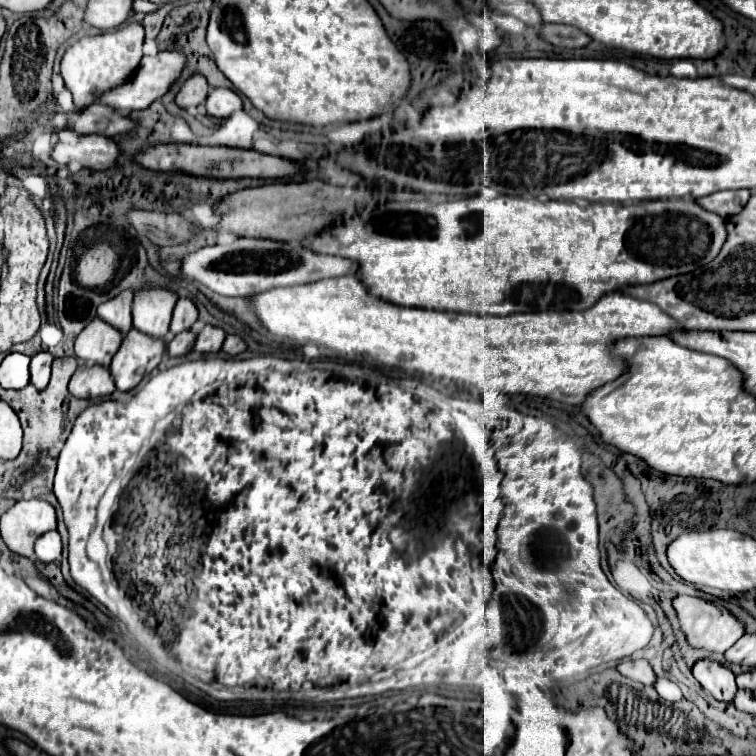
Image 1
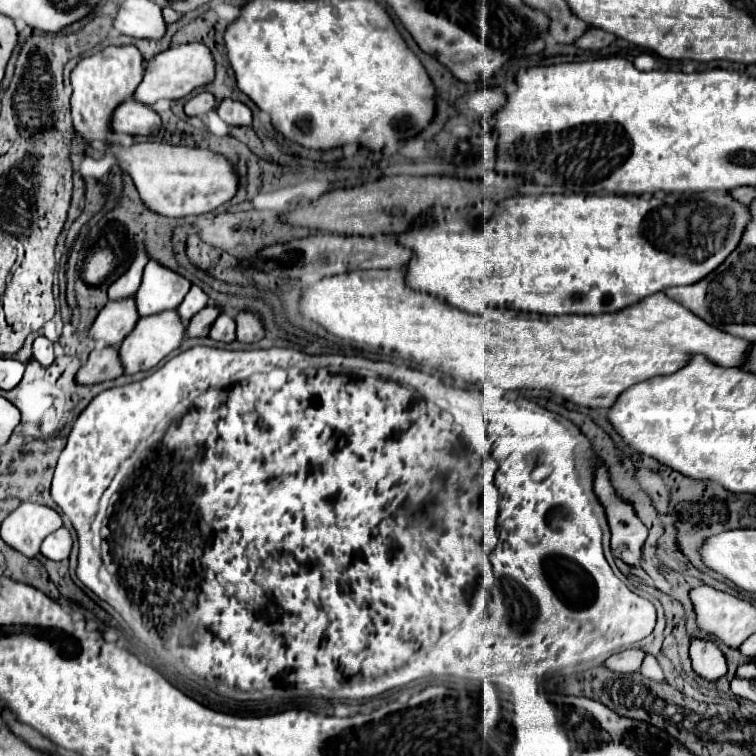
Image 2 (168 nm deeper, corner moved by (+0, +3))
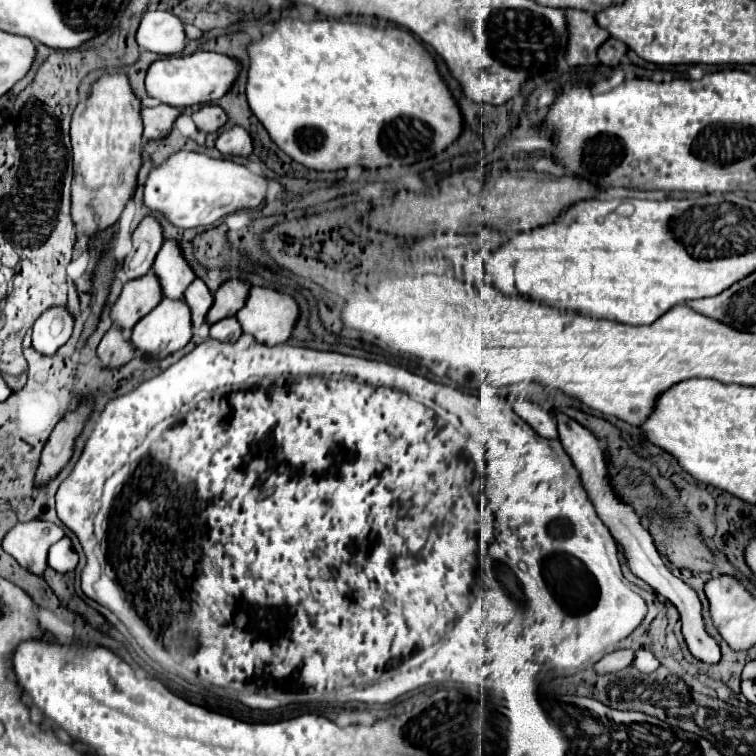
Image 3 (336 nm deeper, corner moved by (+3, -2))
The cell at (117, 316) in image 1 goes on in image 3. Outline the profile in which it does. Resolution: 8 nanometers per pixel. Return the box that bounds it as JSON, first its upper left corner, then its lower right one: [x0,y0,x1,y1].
[123,216,163,280]

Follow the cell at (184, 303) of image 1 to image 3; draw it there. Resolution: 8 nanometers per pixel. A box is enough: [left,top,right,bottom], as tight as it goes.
[183,278,213,328]

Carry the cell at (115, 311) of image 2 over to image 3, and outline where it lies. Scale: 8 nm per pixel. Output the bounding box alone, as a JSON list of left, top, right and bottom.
[111,272,161,334]

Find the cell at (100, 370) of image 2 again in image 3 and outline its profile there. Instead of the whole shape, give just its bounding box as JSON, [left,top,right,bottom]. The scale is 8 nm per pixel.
[97,324,137,368]

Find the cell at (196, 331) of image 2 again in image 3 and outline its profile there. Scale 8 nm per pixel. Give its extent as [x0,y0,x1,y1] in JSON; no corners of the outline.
[207,278,251,324]

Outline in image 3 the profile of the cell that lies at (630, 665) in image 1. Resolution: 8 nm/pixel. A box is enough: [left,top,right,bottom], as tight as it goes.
[595,650,633,672]

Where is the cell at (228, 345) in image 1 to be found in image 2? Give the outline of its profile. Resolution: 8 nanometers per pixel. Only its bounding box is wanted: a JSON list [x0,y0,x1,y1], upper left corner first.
[236,313,264,345]

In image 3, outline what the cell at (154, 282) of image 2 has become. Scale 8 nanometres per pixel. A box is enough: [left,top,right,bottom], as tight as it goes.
[153,240,195,300]

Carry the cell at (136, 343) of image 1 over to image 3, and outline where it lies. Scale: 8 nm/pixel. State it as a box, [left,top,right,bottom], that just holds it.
[131,298,191,358]

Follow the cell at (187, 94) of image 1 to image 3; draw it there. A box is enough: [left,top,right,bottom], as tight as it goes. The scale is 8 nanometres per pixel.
[193,104,227,134]

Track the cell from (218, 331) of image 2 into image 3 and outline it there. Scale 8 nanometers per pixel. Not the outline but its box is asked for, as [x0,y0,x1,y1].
[211,316,241,342]

